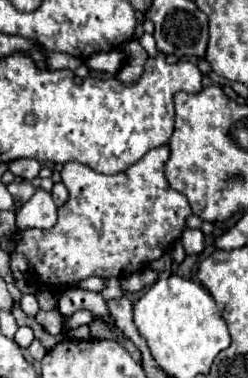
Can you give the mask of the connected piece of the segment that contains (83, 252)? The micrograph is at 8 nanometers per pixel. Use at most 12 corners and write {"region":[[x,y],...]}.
{"region":[[168,144],[118,174],[66,162],[70,200],[24,230],[34,280],[132,274],[186,230]]}

